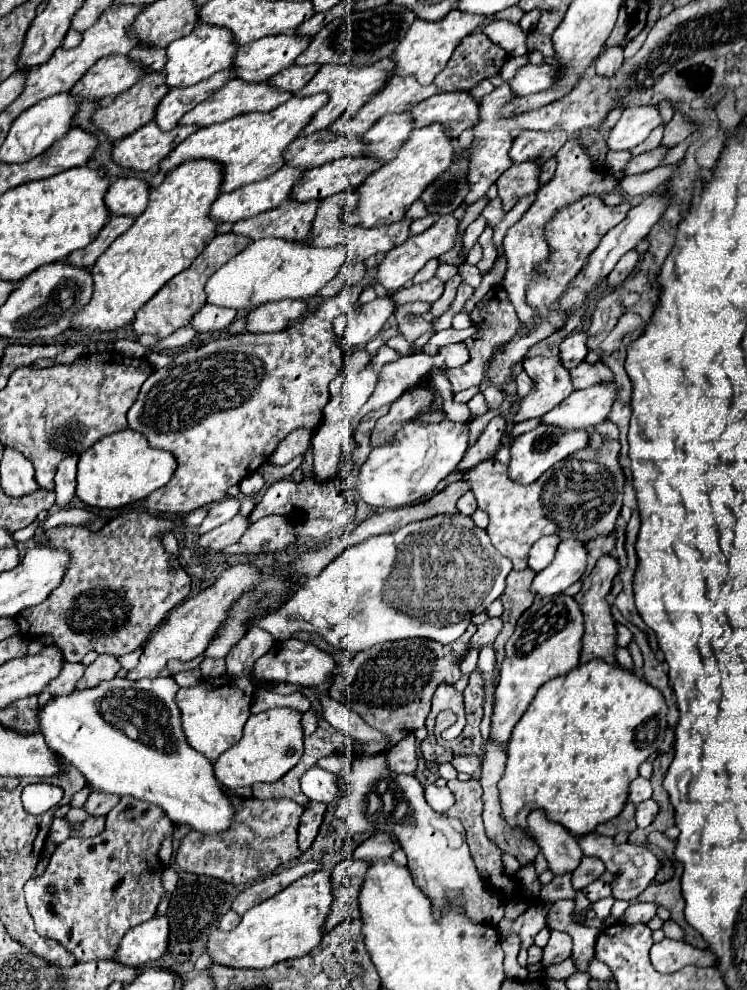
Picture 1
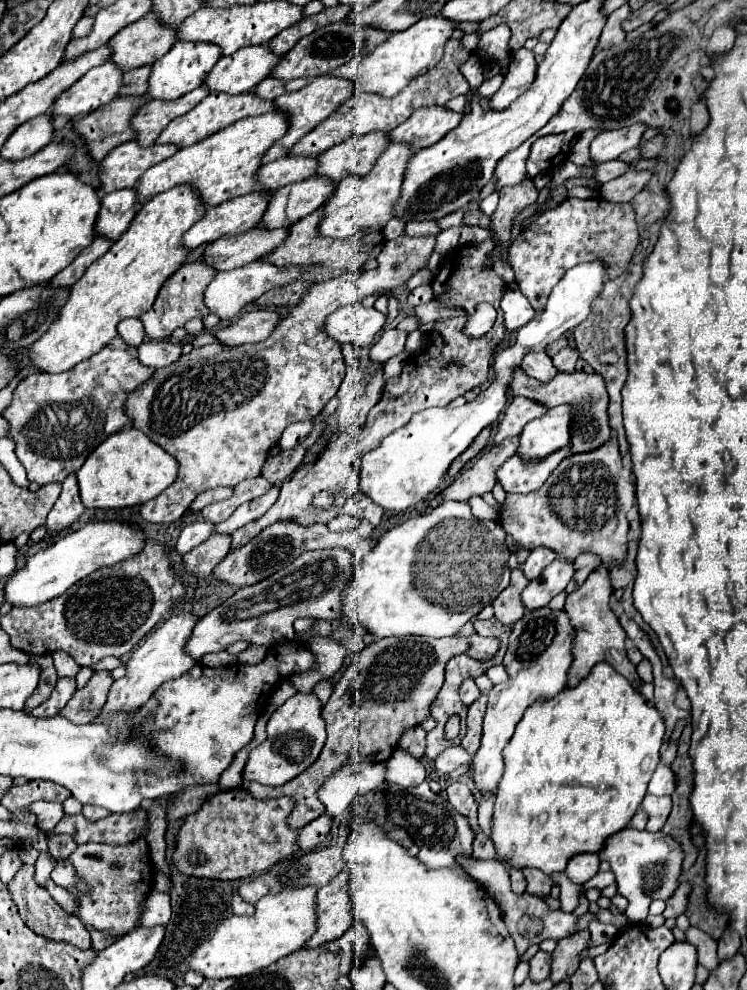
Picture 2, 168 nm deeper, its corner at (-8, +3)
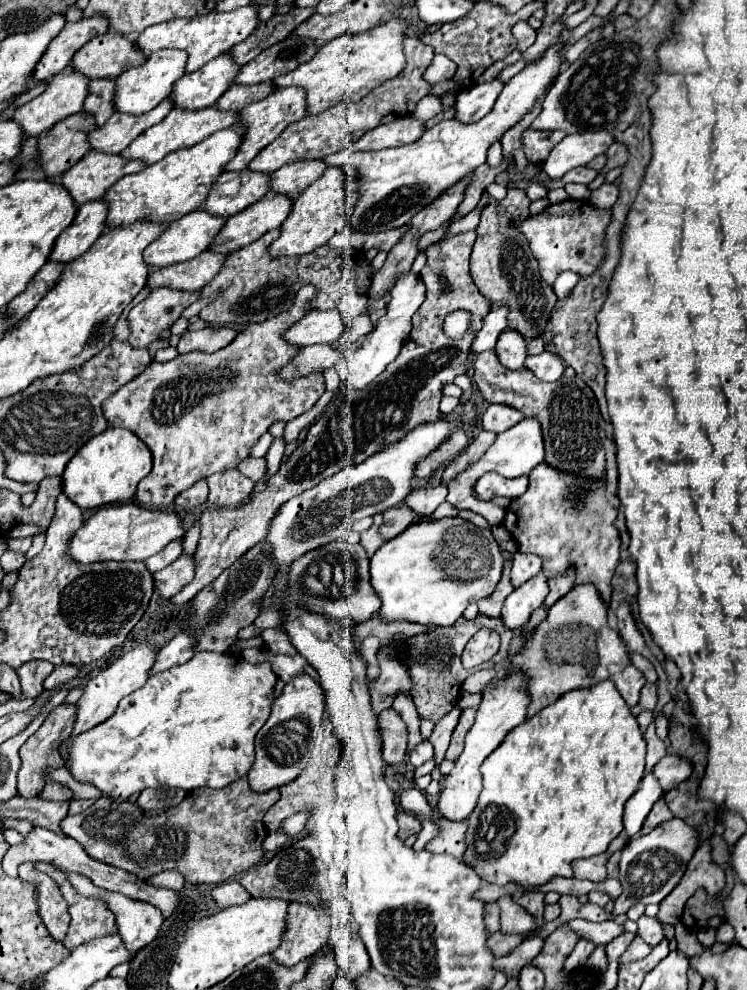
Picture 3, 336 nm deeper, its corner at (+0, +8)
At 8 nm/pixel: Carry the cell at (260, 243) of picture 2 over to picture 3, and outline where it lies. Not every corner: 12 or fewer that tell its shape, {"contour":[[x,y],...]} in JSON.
{"contour":[[206,250],[182,264],[154,270],[150,290],[204,288],[228,254]]}

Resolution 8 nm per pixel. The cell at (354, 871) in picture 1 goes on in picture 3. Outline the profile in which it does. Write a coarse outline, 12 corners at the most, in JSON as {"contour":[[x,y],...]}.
{"contour":[[290,902],[288,928],[272,954],[284,966],[328,944],[328,902]]}

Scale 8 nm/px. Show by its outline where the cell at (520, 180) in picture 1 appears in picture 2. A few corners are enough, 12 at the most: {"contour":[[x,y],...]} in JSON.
{"contour":[[532,181],[500,189],[490,231],[496,245],[486,261],[508,261],[512,223],[538,191]]}

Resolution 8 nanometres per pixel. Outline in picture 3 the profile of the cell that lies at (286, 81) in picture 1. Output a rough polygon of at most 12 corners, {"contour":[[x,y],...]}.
{"contour":[[270,82],[236,84],[220,96],[220,110],[242,110],[272,92]]}

